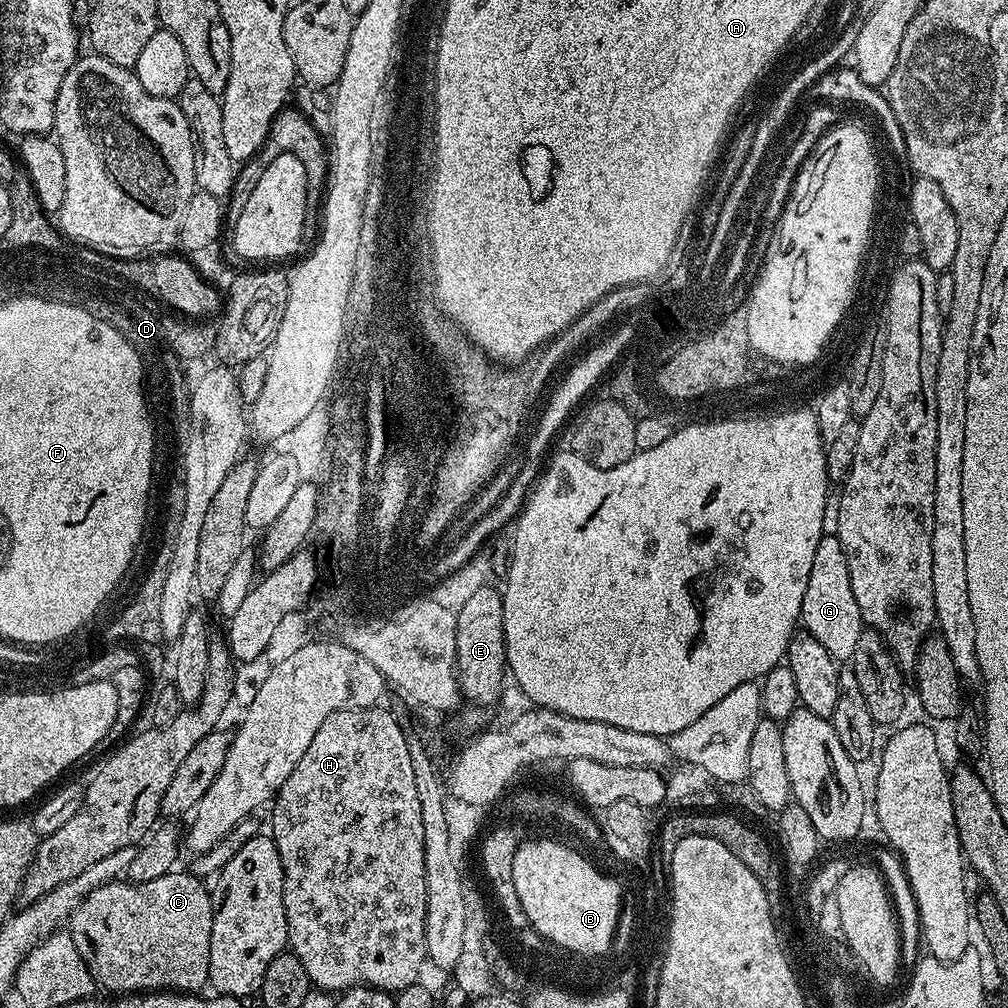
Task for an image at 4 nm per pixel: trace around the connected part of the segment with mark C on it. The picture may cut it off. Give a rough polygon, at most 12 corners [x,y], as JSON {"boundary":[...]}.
{"boundary":[[201,877],[118,882],[88,940],[103,988],[208,984]]}

